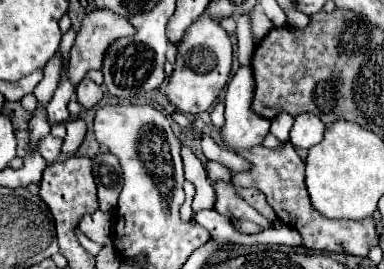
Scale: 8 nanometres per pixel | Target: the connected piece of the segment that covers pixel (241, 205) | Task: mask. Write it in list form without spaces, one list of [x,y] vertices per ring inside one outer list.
[[[212,182],[214,190],[217,194],[217,212],[228,216],[228,218],[246,218],[246,220],[252,220],[256,222],[258,226],[262,226],[264,230],[266,228],[272,228],[272,224],[260,214],[256,212],[252,206],[248,206],[238,194],[236,190],[232,188],[230,182]]]

